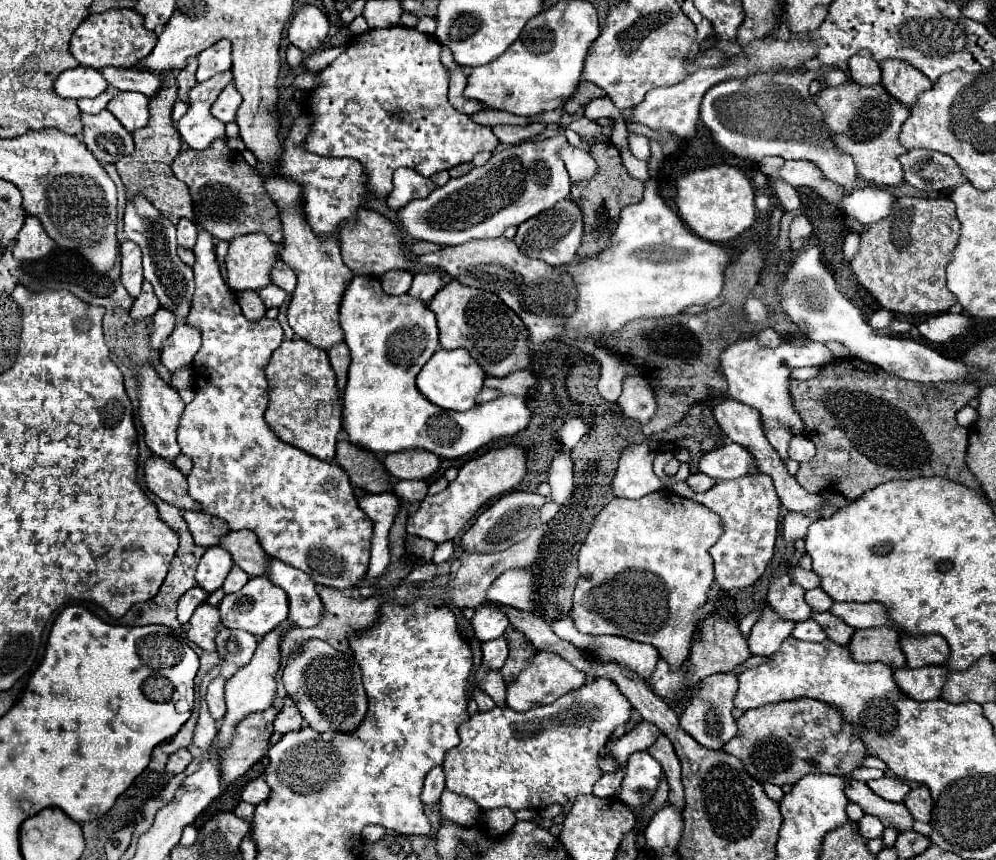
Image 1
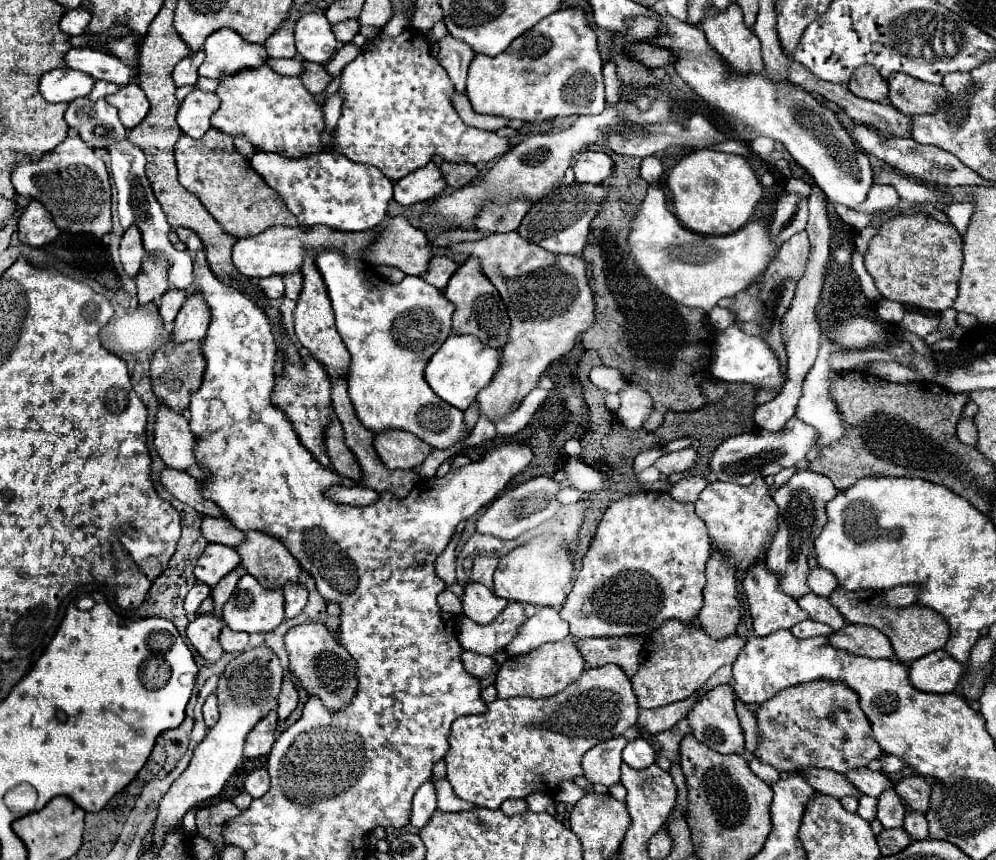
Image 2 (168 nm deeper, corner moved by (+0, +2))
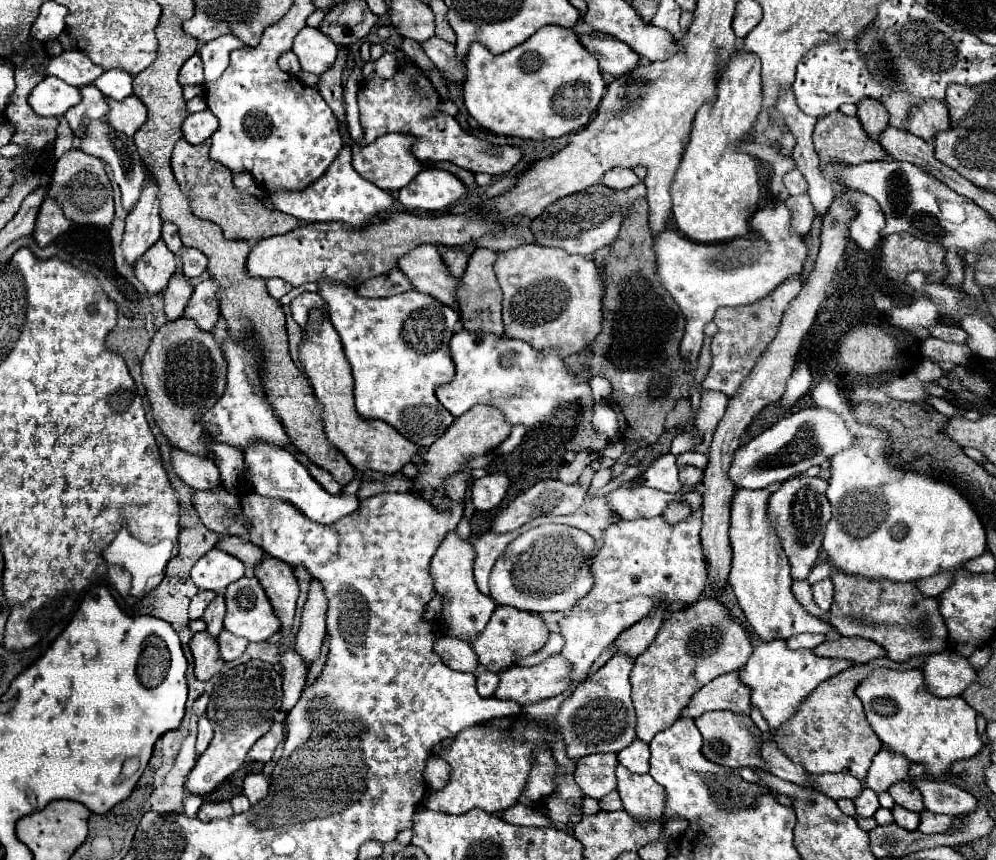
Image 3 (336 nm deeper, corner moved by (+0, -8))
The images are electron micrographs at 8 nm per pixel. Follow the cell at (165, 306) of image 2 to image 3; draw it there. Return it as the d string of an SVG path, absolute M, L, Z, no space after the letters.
M177 272L175 276L171 276L171 282L167 284L165 294L165 314L167 320L177 320L183 316L183 310L193 294L193 286L189 284L187 278L181 278L183 274Z

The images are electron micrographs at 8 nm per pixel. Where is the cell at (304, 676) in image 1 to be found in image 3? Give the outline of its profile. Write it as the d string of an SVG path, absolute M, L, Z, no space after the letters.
M313 578L307 594L307 602L303 606L301 628L295 636L295 650L303 656L307 664L319 658L321 640L325 638L325 612L327 612L327 598L323 594L323 586Z

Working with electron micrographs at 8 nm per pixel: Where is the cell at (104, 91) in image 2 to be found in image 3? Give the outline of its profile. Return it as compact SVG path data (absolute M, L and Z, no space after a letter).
M105 70L97 80L95 86L113 100L123 100L133 94L133 76L127 74L125 70Z

